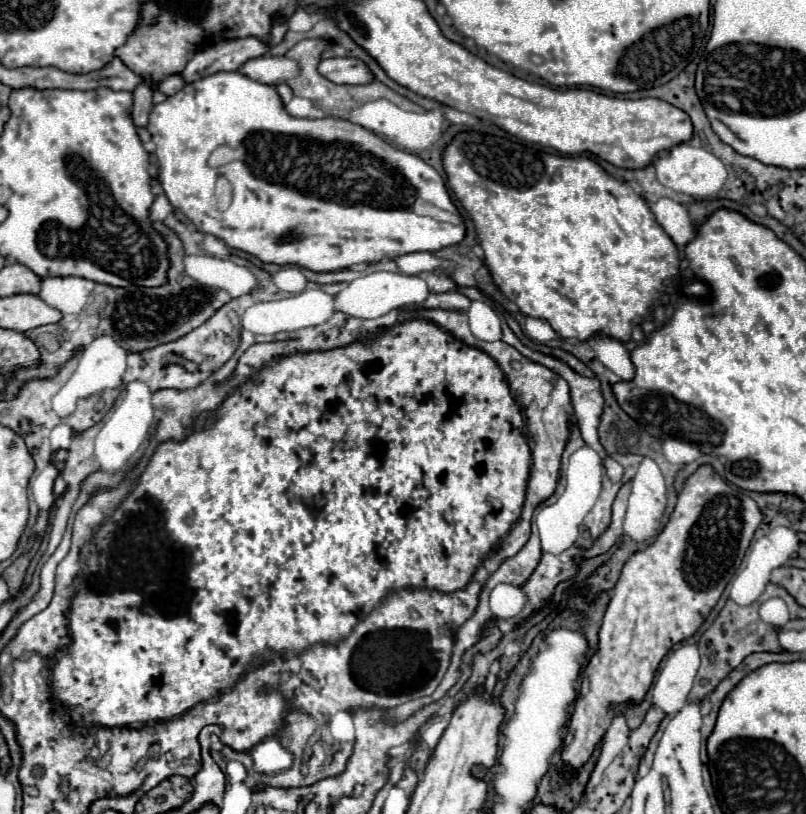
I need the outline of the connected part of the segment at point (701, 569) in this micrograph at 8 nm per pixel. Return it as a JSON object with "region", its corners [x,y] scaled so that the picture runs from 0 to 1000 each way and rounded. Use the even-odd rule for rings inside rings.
{"region":[[[870,572],[850,592],[847,602],[842,604],[840,622],[815,663],[800,676],[788,678],[778,688],[761,722],[761,732],[743,774],[743,796],[721,826],[718,857],[713,860],[713,870],[703,892],[703,904],[696,916],[696,936],[706,956],[713,956],[713,946],[723,943],[731,936],[738,916],[748,909],[761,882],[768,877],[770,865],[795,865],[810,840],[813,826],[825,803],[837,791],[857,784],[875,764],[885,744],[892,740],[902,715],[907,713],[907,705],[917,698],[944,639],[947,631],[942,629],[939,619],[922,602],[892,587],[882,572]]]}

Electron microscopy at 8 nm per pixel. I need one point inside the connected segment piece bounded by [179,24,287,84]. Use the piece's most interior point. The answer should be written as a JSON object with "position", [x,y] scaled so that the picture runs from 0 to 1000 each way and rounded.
{"position":[282,69]}

